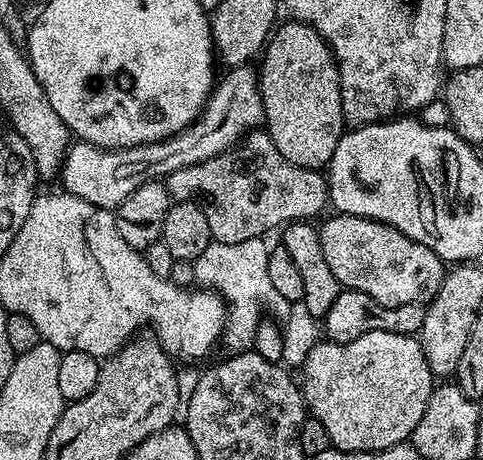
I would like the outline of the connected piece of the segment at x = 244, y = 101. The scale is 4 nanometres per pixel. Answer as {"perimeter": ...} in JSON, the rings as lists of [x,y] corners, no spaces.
{"perimeter":[[[239,64],[226,71],[228,73],[223,78],[221,75],[209,100],[202,107],[202,113],[175,136],[131,148],[98,148],[85,142],[71,143],[62,161],[61,187],[76,198],[84,198],[84,202],[92,202],[92,206],[116,210],[128,194],[140,190],[140,186],[149,180],[161,181],[176,170],[184,170],[184,166],[208,162],[208,158],[216,158],[216,154],[233,148],[266,118],[260,76],[252,69],[250,64]]]}

